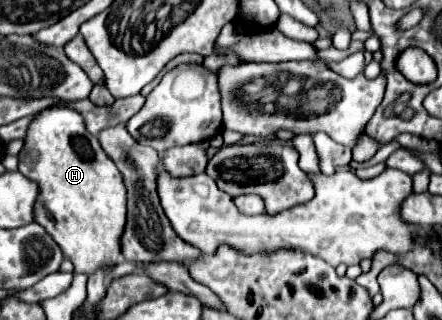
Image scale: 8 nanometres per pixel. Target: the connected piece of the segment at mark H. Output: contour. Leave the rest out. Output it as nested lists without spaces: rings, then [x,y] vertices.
[[[51,106],[35,114],[27,128],[23,148],[19,152],[19,172],[39,186],[37,204],[33,206],[33,216],[59,244],[63,254],[75,264],[75,272],[93,274],[101,264],[113,266],[121,254],[121,234],[125,230],[127,214],[127,190],[123,178],[113,164],[113,160],[101,148],[97,136],[87,132],[83,116],[73,108]]]

